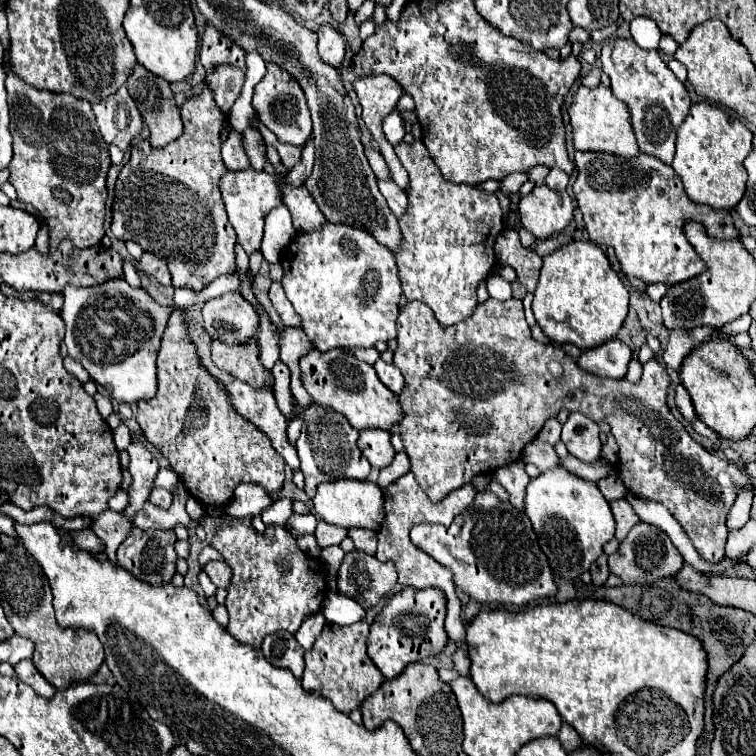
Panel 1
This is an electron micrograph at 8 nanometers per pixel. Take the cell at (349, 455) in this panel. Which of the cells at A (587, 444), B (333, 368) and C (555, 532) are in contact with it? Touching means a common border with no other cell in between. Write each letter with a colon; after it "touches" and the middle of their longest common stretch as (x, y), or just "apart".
A: apart
B: touches (339, 413)
C: apart

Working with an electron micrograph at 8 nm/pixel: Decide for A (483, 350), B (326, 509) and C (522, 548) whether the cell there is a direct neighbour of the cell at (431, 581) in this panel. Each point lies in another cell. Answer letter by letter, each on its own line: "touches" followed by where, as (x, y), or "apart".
A: touches (427, 494)
B: touches (384, 509)
C: touches (442, 523)

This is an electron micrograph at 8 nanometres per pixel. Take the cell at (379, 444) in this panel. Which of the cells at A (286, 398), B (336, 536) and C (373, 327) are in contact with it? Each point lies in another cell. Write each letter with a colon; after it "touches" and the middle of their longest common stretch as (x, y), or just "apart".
A: apart
B: apart
C: apart

